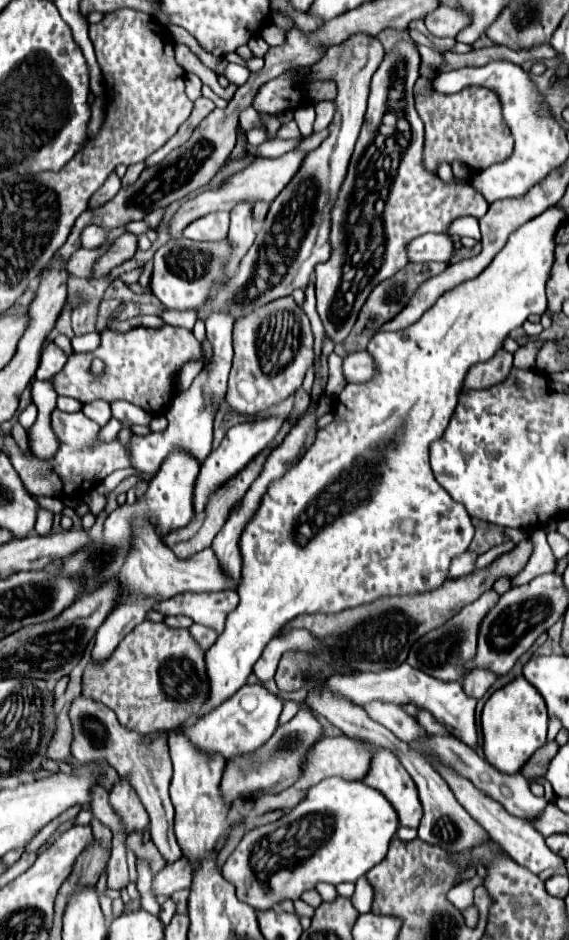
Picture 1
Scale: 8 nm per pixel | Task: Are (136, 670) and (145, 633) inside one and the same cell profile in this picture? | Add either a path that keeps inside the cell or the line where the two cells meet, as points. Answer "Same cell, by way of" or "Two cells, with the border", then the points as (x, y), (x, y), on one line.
Same cell, by way of (149, 660)

